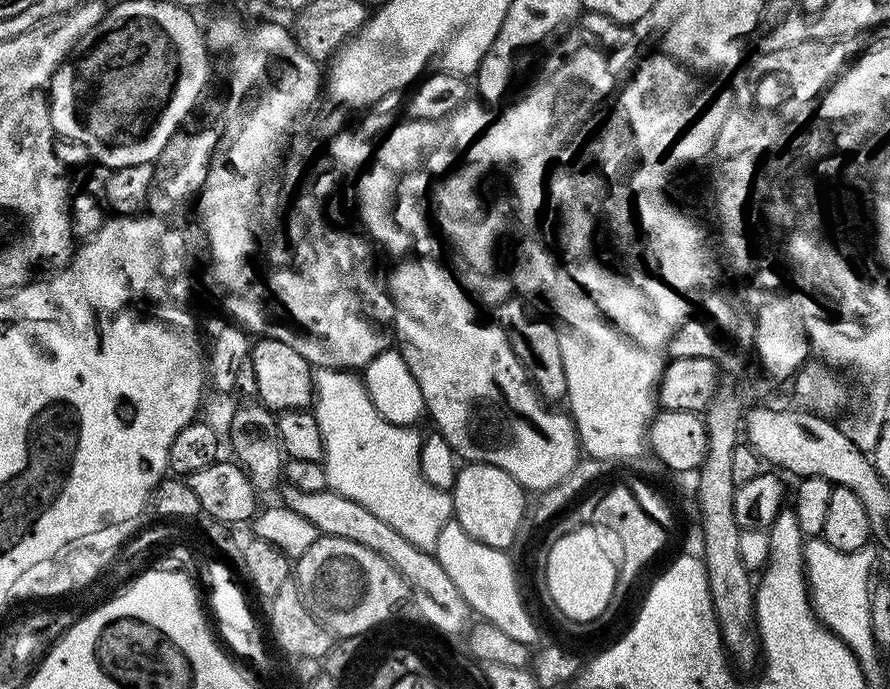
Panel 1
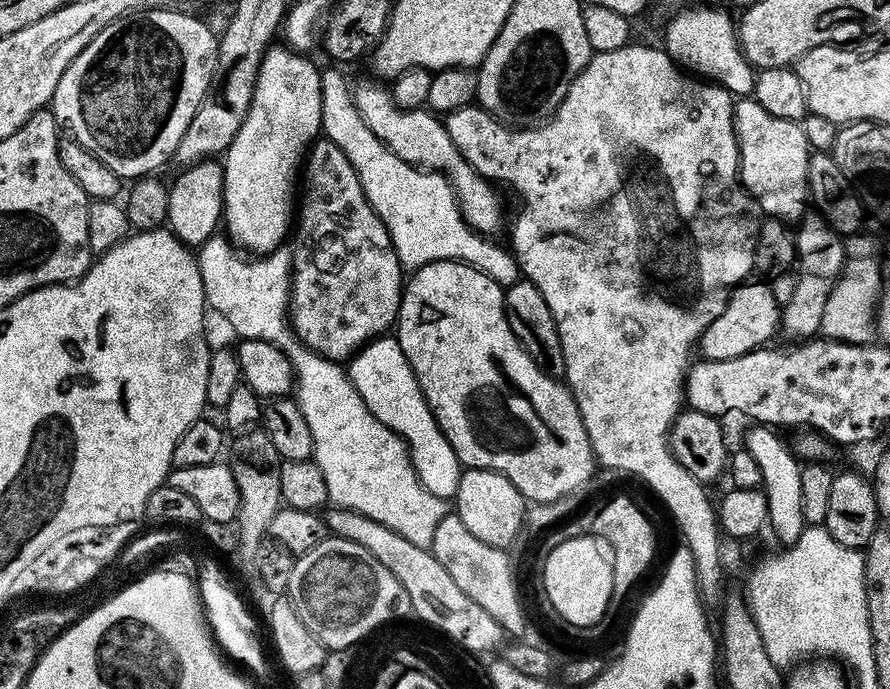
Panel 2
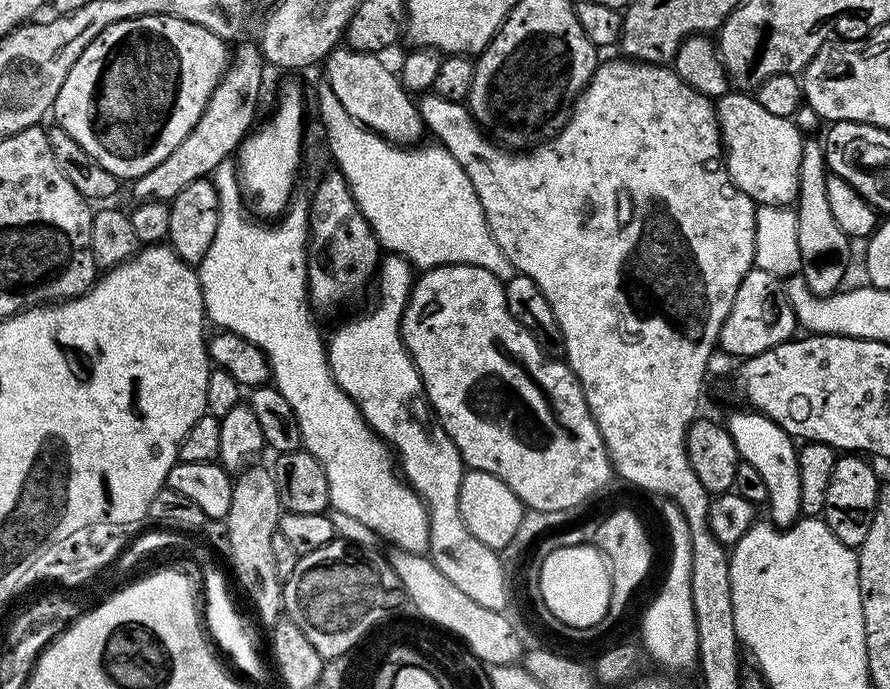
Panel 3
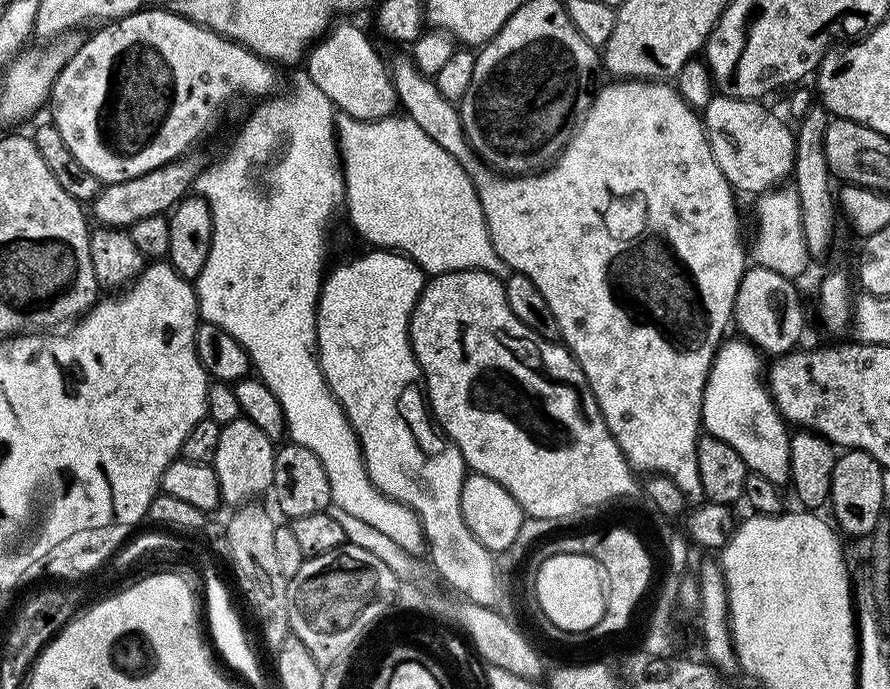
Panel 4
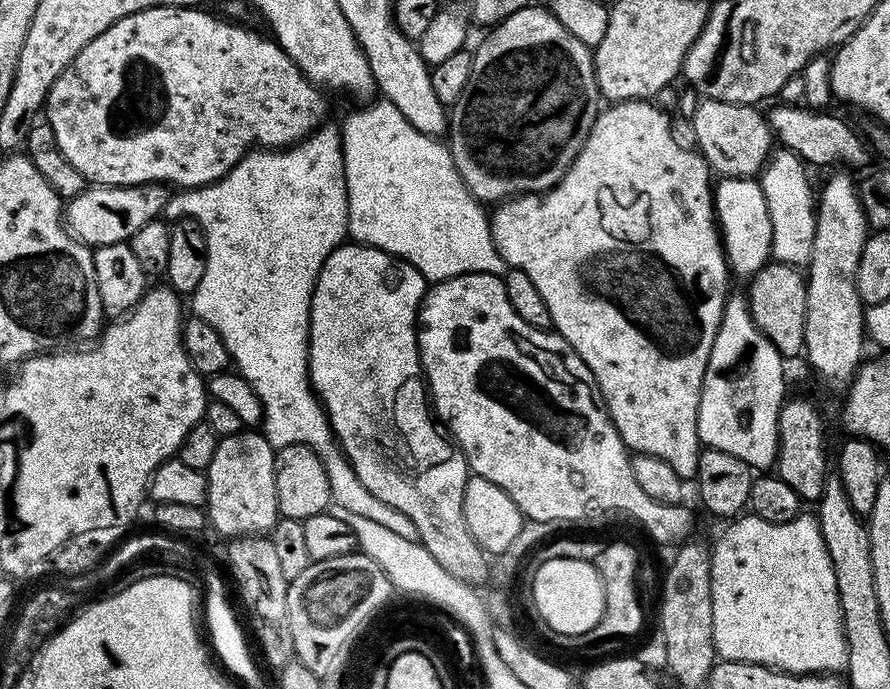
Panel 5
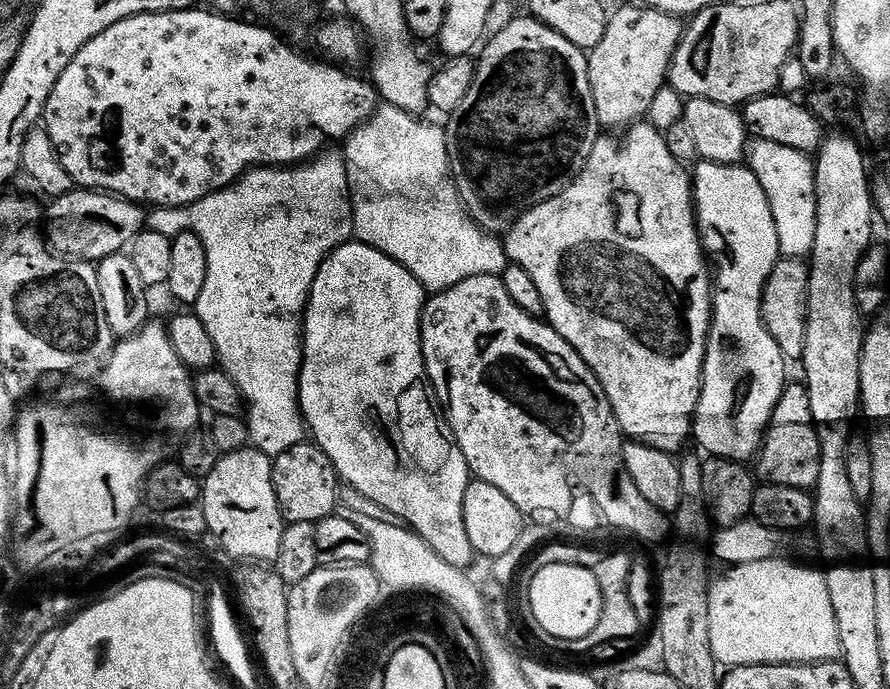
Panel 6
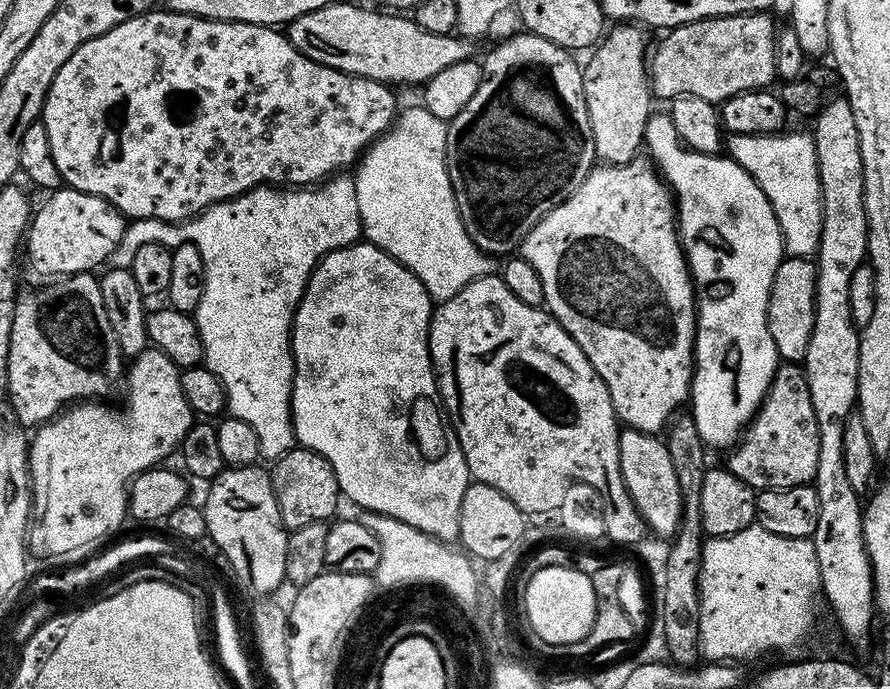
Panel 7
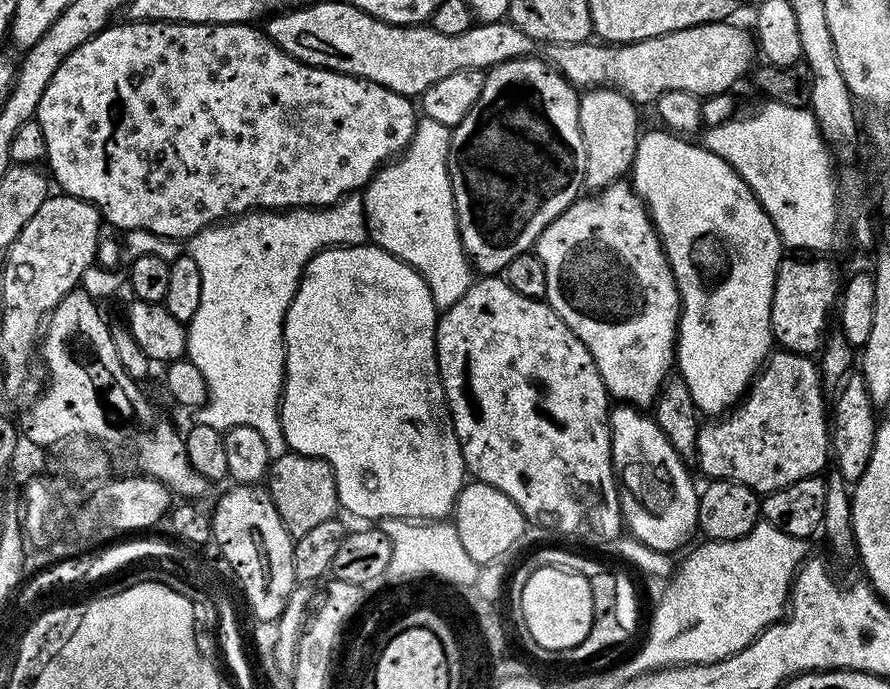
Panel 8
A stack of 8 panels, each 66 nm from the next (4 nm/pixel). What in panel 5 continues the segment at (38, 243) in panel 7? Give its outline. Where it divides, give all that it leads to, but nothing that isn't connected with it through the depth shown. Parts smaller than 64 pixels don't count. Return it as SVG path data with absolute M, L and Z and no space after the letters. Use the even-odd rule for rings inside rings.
M163 183L132 184L128 188L114 188L111 186L88 186L82 194L78 194L66 204L66 227L81 244L99 246L102 244L122 244L138 234L141 226L146 222L157 219L163 213L170 192Z

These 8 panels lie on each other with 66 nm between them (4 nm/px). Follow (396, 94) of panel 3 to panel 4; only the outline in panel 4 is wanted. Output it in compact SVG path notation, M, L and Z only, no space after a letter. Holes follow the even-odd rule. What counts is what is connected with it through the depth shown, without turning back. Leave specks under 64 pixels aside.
M339 21L310 48L304 65L310 79L343 115L359 120L380 120L393 115L399 100L391 73L369 38L354 24Z

